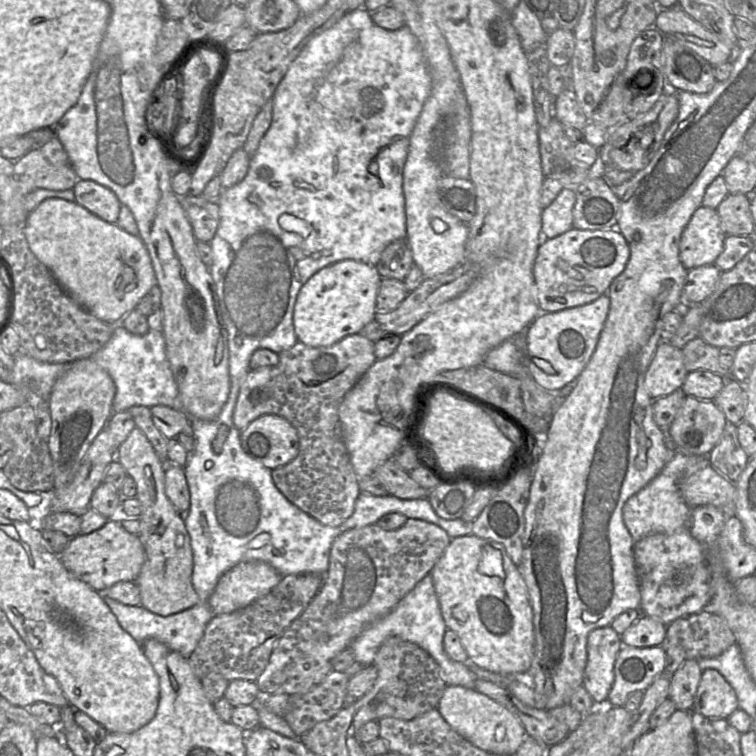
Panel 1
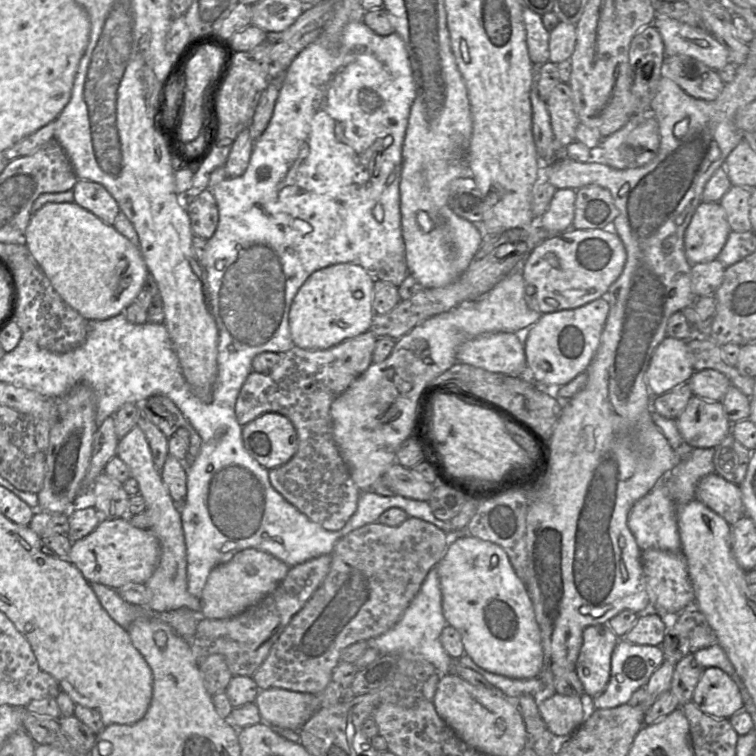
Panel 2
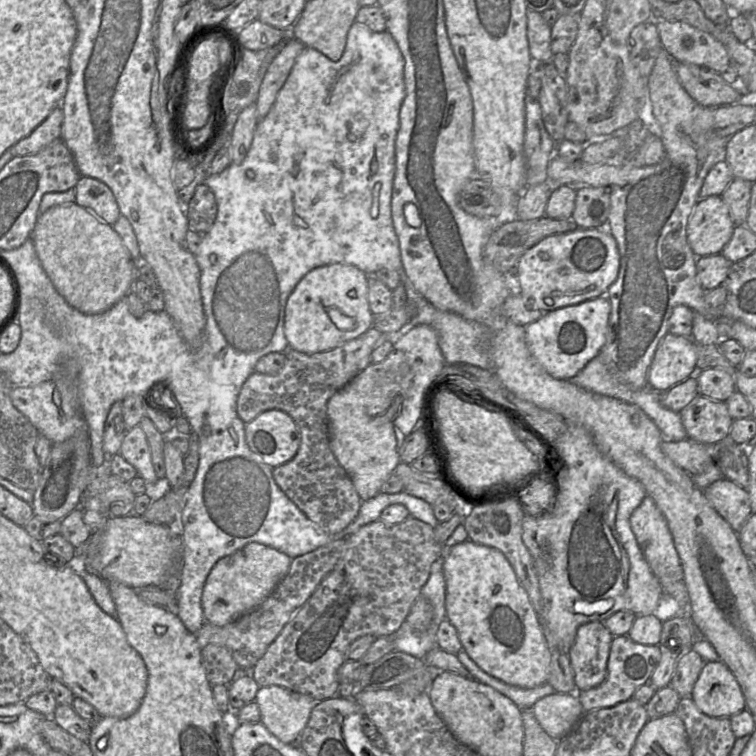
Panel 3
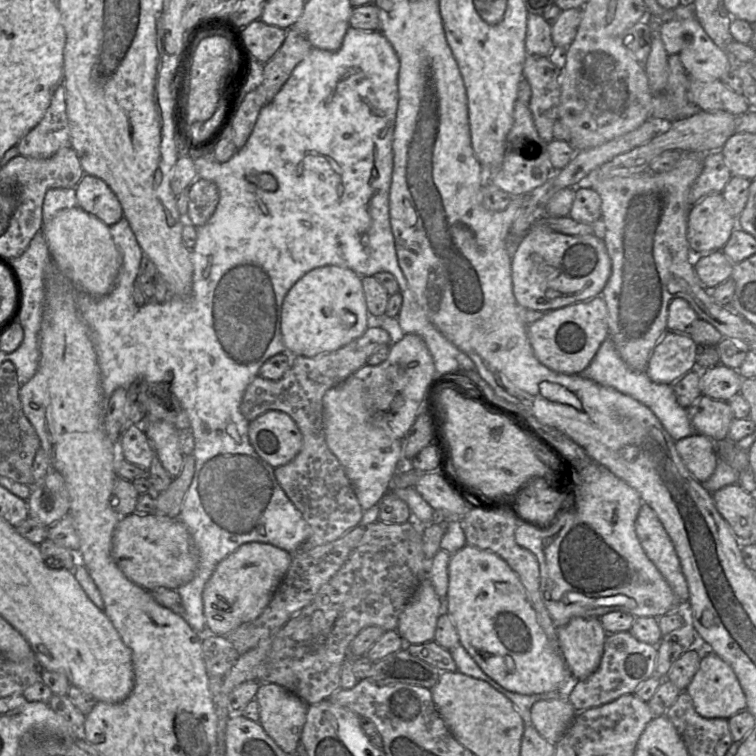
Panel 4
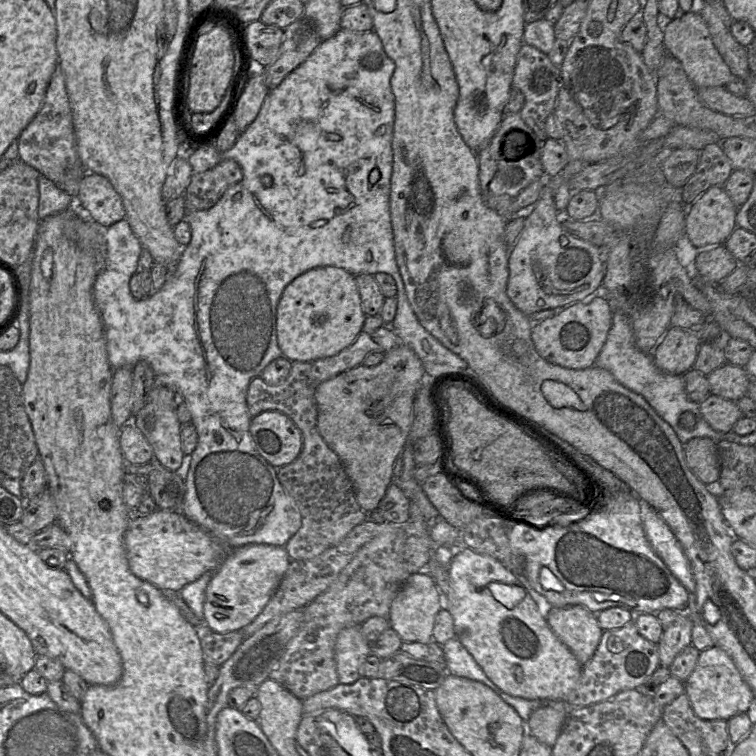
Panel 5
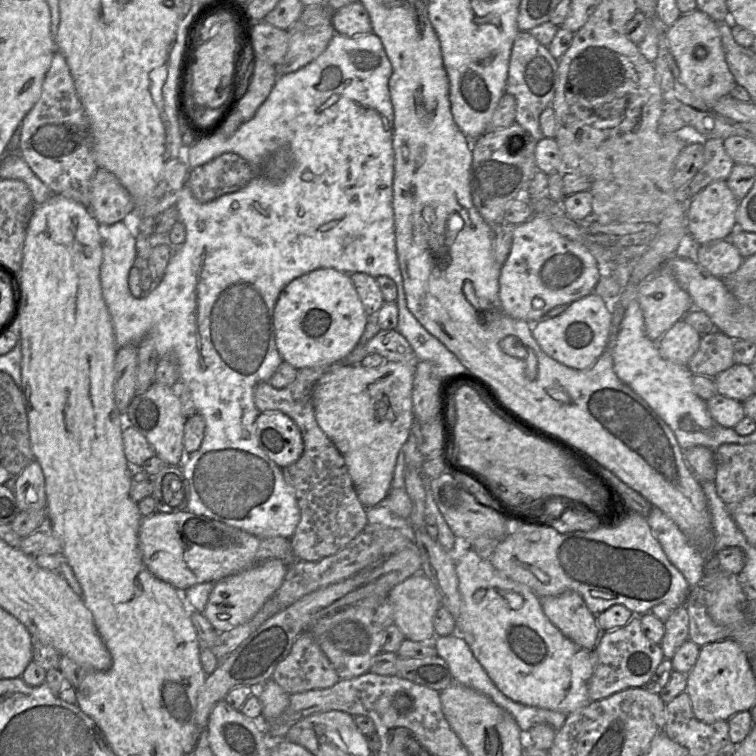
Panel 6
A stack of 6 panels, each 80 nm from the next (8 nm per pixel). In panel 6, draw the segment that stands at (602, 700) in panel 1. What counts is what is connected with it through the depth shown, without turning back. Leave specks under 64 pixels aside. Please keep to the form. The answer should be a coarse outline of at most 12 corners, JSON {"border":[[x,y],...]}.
{"border":[[575,591],[540,597],[545,616],[586,650],[599,641],[597,617]]}

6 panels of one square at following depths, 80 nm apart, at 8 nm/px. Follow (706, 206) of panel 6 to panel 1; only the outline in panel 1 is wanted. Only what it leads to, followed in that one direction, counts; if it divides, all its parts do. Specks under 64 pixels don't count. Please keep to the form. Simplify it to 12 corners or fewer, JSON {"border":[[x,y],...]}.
{"border":[[700,206],[684,227],[687,269],[714,264],[726,234],[716,209]]}

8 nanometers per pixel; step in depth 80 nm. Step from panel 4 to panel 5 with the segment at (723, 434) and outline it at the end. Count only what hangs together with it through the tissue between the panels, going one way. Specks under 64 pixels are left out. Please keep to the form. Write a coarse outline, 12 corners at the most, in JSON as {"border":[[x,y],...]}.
{"border":[[714,394],[699,404],[718,432],[743,417],[736,401]]}

